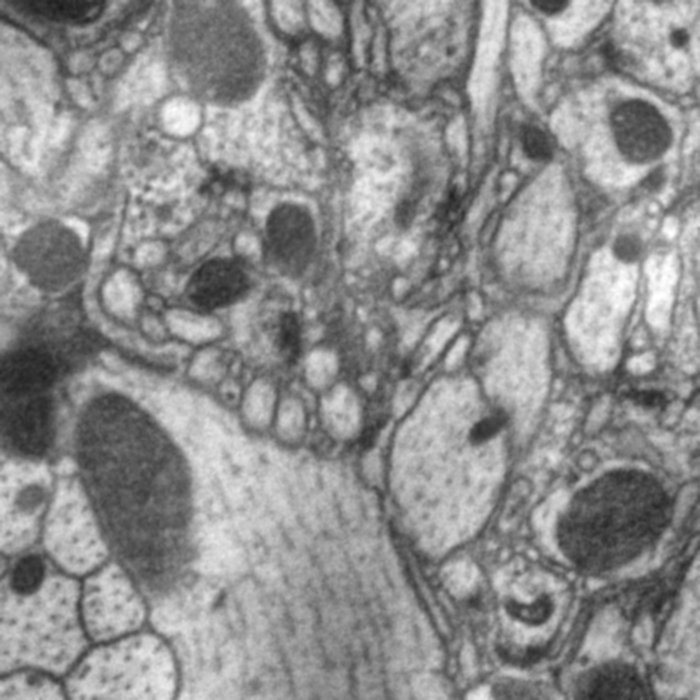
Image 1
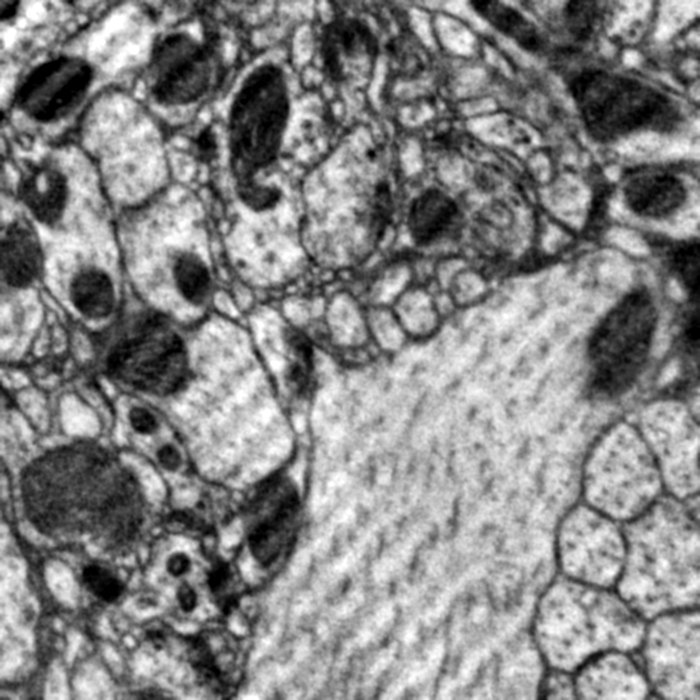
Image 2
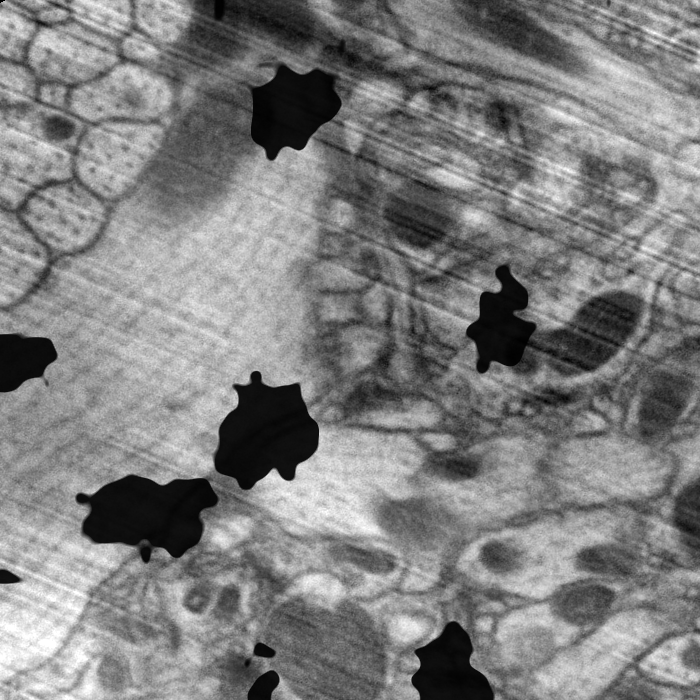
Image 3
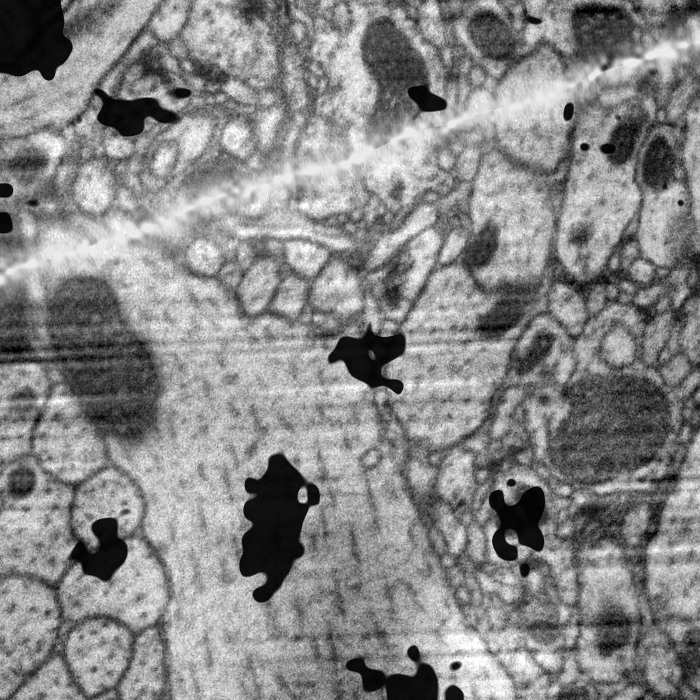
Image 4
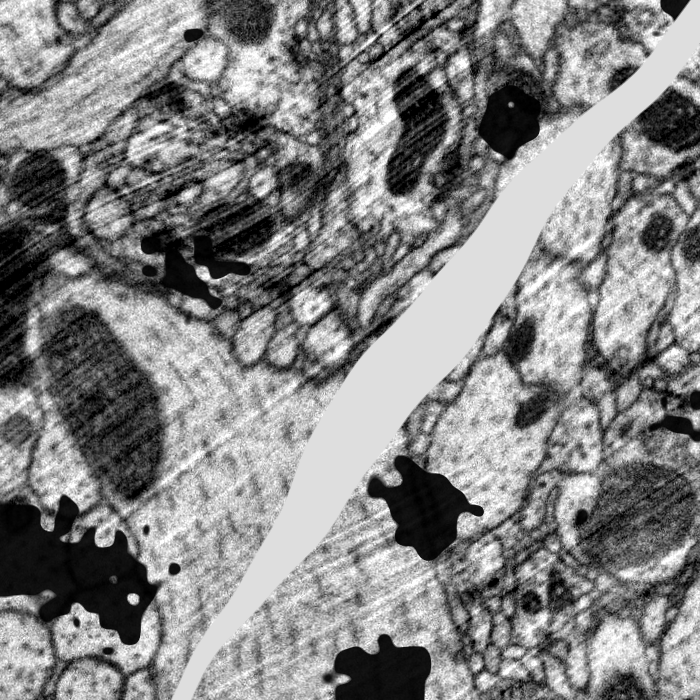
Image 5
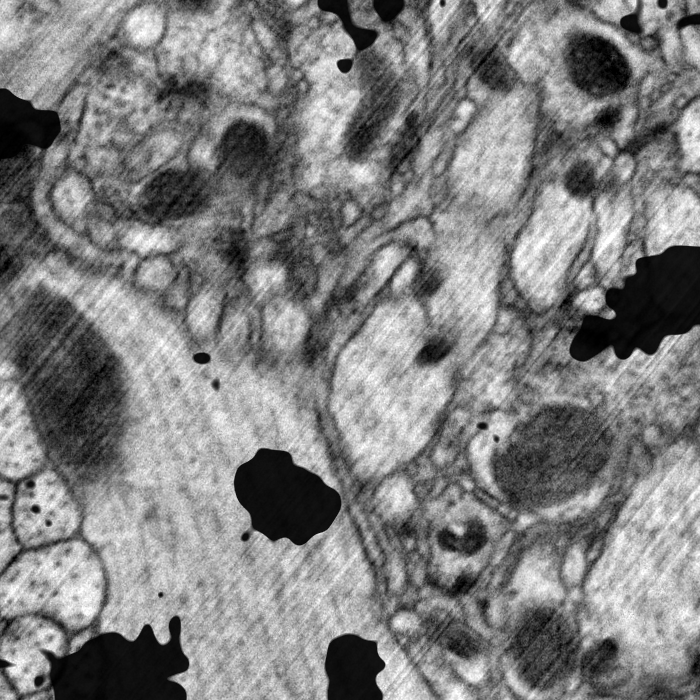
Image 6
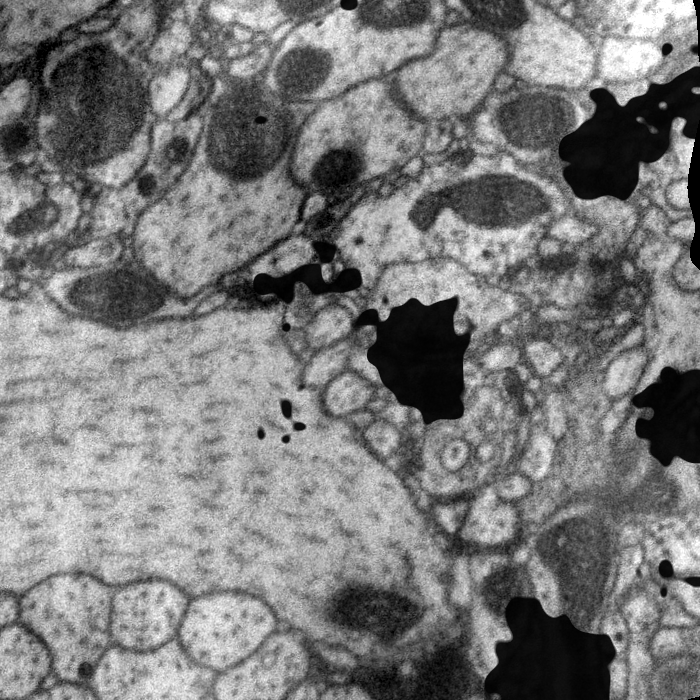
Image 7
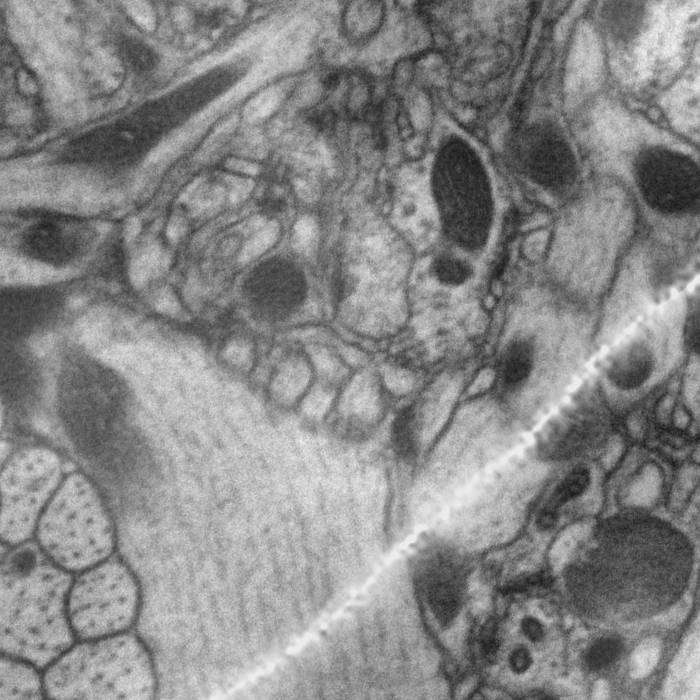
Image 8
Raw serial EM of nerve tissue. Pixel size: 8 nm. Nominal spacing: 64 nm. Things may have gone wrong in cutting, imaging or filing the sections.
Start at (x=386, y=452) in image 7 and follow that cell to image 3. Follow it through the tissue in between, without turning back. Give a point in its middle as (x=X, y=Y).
(x=341, y=216)

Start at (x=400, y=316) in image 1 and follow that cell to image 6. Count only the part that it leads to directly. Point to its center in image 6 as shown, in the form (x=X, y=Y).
(x=420, y=233)

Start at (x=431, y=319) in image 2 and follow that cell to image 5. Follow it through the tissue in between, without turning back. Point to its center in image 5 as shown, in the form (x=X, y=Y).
(x=254, y=342)

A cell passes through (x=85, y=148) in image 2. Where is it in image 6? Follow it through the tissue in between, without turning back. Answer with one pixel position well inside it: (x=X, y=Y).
(x=493, y=161)

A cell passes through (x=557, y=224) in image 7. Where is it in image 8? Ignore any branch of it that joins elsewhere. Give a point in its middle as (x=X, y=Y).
(x=421, y=105)

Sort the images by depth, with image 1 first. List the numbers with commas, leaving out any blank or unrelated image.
1, 6, 5, 4, 3, 8, 2, 7

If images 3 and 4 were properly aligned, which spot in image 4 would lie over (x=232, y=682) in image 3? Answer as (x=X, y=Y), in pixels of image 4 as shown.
(x=601, y=525)

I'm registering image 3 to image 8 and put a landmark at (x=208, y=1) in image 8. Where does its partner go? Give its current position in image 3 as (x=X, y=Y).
(x=640, y=16)

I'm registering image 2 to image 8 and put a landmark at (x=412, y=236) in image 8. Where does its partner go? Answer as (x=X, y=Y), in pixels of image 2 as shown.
(x=304, y=165)

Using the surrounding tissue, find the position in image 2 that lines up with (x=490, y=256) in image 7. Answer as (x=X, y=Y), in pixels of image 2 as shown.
(x=310, y=138)

